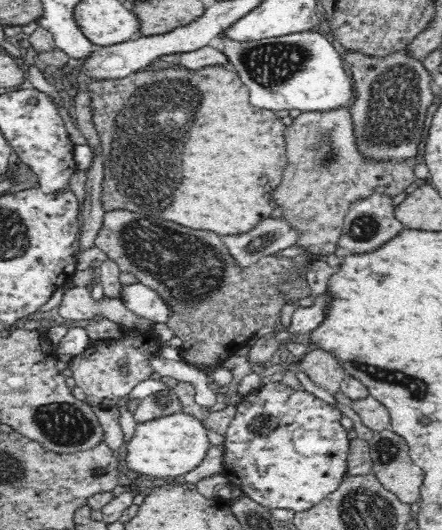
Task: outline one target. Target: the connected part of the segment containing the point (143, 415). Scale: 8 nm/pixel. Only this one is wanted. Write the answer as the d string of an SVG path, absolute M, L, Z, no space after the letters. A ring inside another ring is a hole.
M172 391L152 393L145 397L134 410L135 422L145 422L182 411L178 396Z

